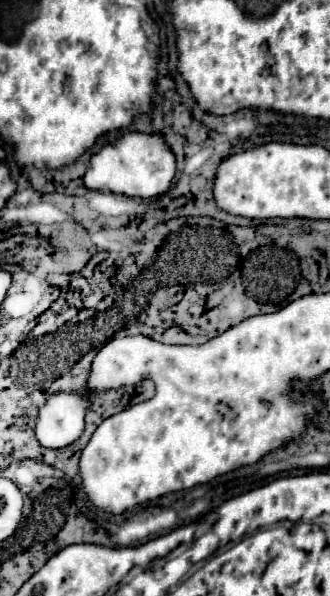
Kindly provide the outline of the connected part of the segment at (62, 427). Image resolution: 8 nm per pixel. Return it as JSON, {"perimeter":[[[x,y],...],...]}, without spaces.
{"perimeter":[[[56,393],[38,411],[36,437],[44,447],[60,449],[74,443],[84,431],[86,401],[80,395]]]}

